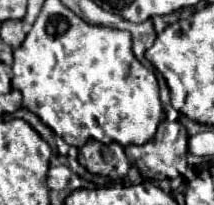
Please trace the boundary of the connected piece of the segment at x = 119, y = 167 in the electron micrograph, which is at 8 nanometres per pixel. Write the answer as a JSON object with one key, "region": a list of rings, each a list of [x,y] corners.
{"region":[[[88,140],[82,148],[80,154],[86,160],[86,170],[92,174],[108,176],[108,178],[124,178],[128,174],[130,162],[126,162],[124,148],[116,142],[102,144],[96,140]]]}

